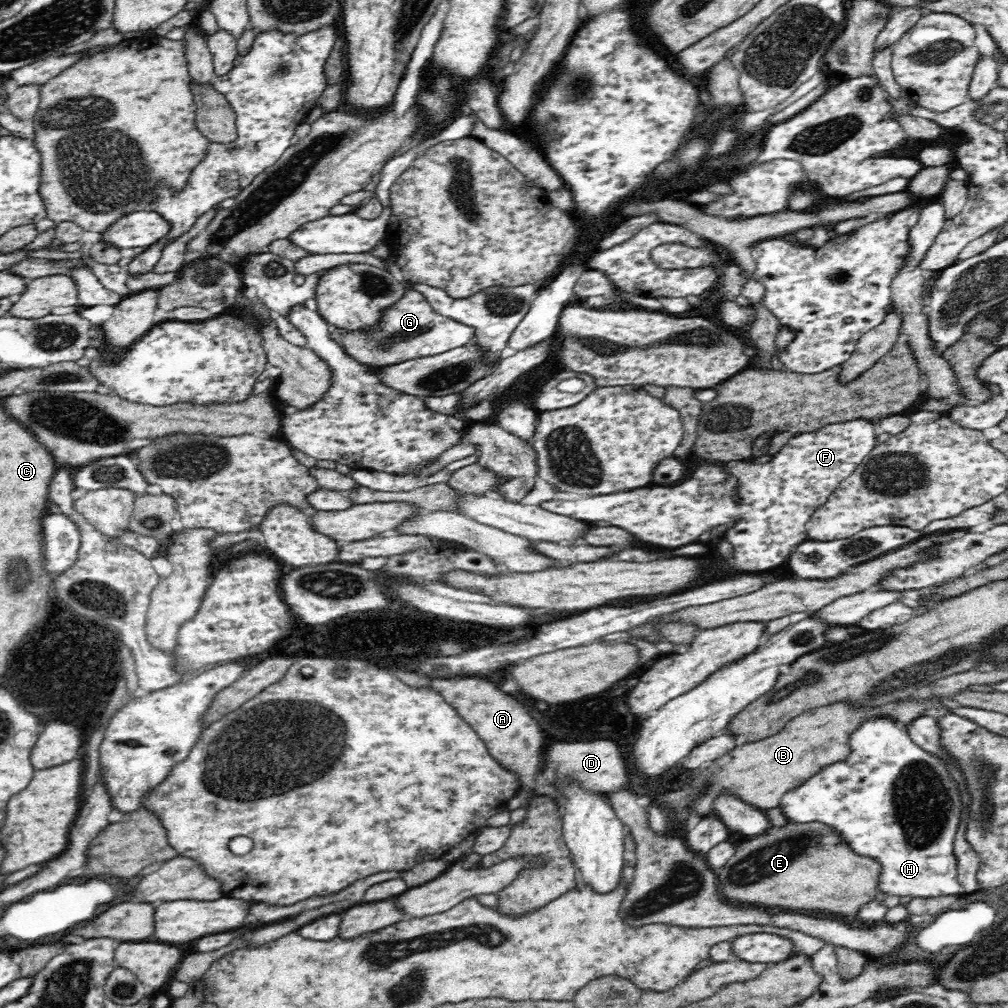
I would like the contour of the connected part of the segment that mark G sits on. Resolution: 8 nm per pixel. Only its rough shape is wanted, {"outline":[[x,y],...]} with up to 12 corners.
{"outline":[[413,288],[366,333],[332,324],[373,368],[468,345],[474,328],[438,314]]}

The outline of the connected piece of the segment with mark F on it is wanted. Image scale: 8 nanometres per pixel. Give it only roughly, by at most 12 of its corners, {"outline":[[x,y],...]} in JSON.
{"outline":[[858,418],[731,461],[728,570],[770,570],[876,446]]}

